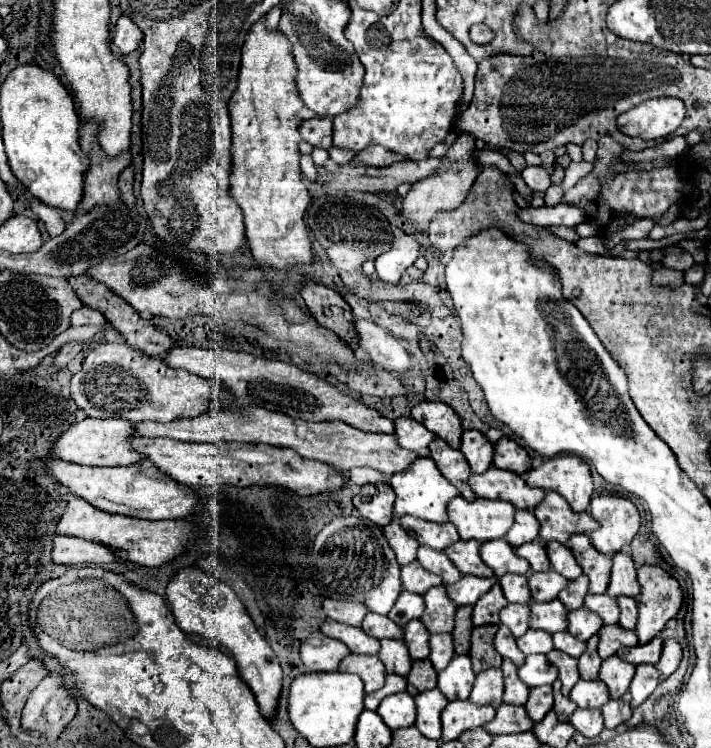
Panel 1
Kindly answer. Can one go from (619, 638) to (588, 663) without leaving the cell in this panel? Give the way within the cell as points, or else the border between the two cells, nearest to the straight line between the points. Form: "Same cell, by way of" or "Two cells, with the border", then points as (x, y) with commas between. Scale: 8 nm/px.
Two cells, with the border (599, 634), (599, 643), (597, 646), (597, 650), (598, 655), (600, 655), (600, 657), (603, 660)

